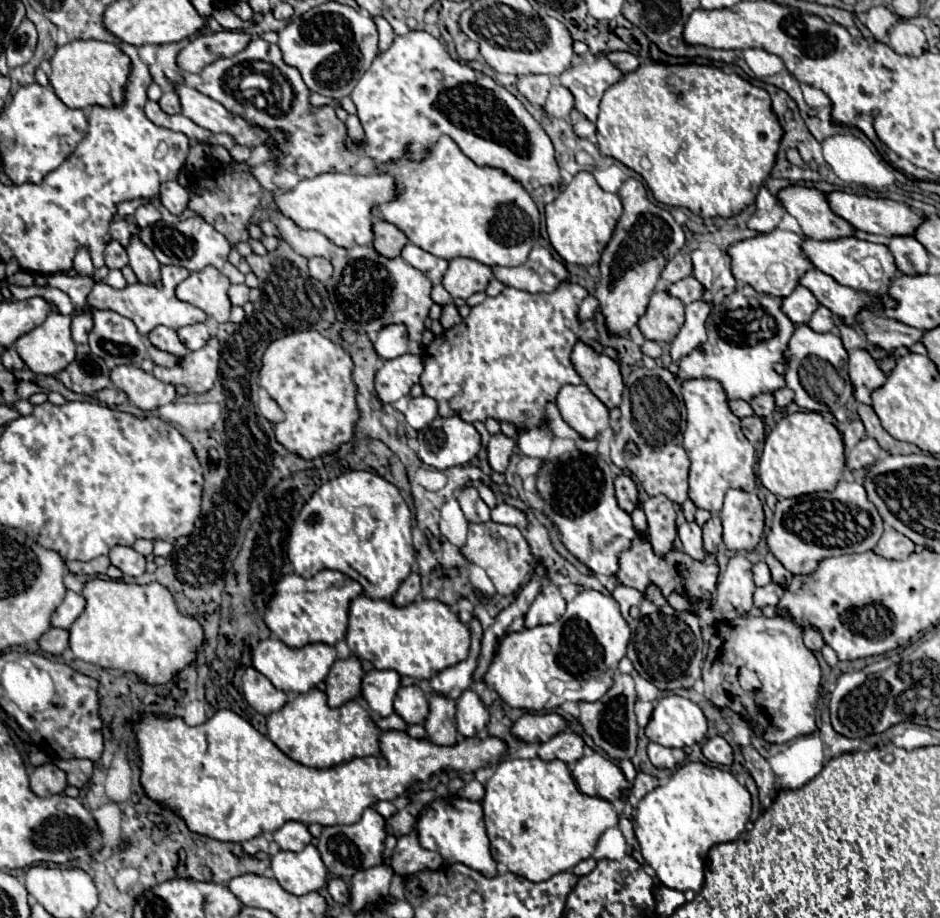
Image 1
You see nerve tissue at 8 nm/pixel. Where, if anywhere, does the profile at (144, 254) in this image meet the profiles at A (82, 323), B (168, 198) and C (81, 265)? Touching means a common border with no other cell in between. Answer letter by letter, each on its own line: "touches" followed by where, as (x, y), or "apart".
A: apart
B: apart
C: apart

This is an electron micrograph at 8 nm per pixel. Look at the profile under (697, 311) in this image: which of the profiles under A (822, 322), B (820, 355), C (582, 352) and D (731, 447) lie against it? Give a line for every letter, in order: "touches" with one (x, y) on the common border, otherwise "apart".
A: apart
B: apart
C: apart
D: apart

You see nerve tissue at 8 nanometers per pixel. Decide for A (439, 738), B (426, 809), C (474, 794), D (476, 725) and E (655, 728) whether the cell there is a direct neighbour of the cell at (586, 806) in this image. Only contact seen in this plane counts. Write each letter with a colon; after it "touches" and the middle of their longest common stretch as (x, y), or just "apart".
A: apart
B: touches (487, 834)
C: touches (483, 794)
D: apart
E: apart

